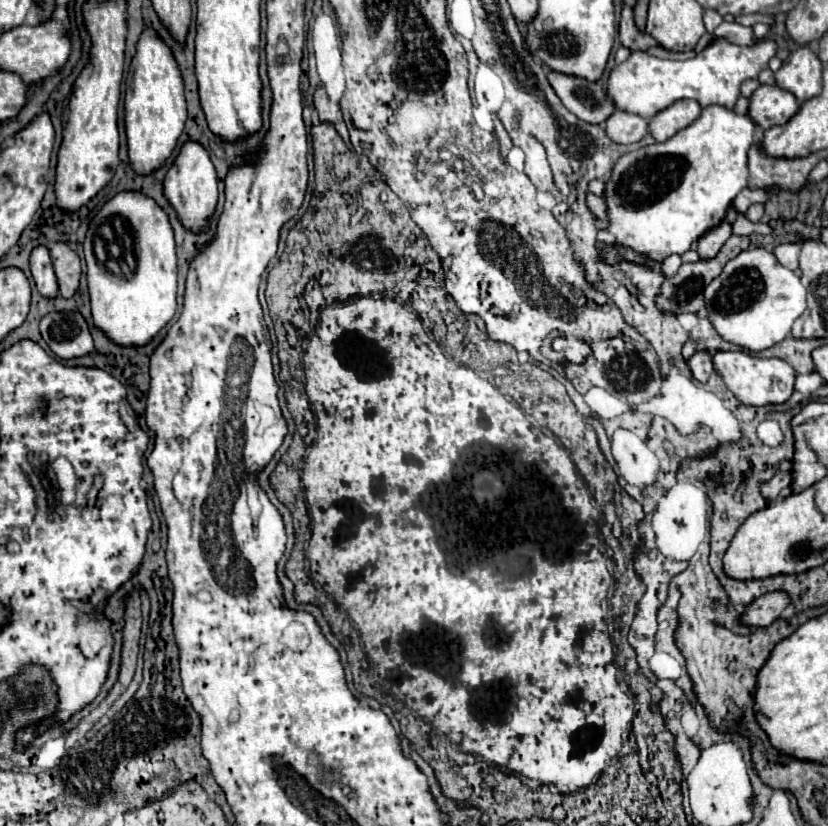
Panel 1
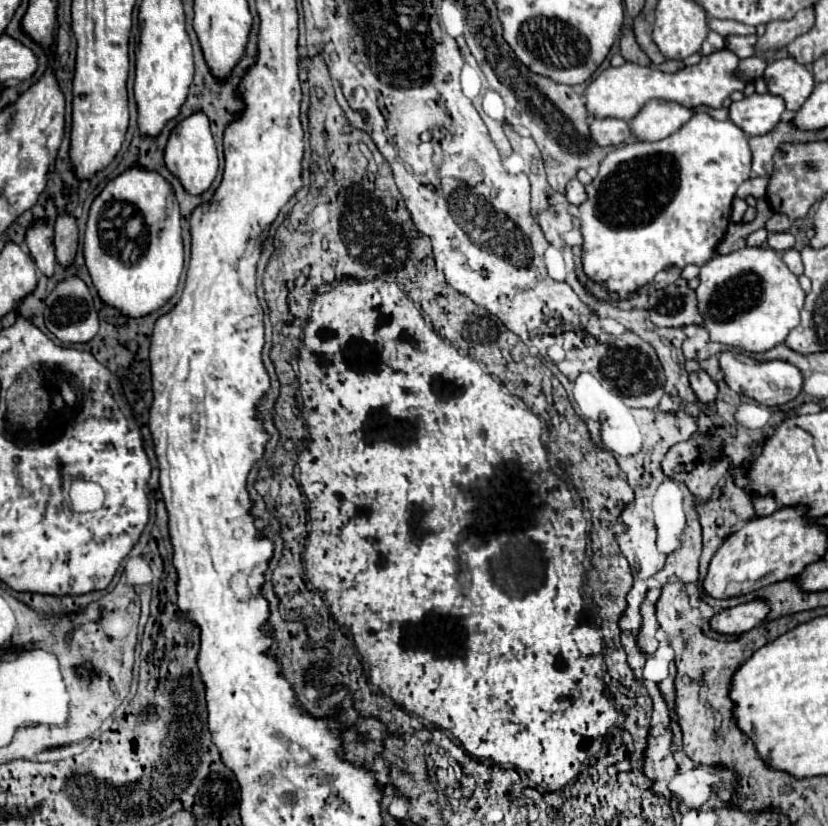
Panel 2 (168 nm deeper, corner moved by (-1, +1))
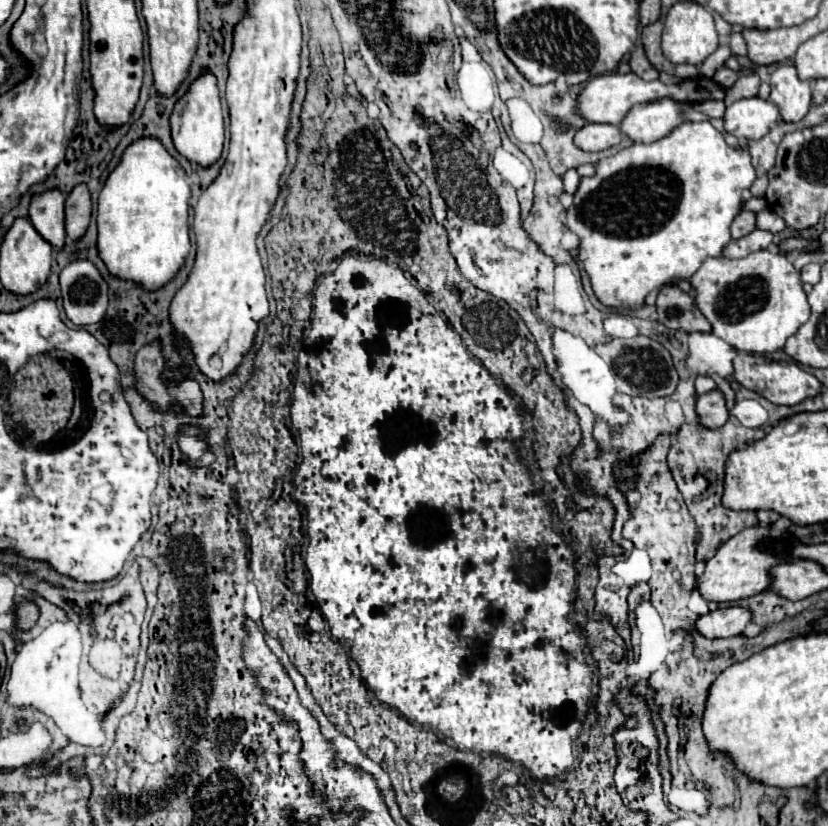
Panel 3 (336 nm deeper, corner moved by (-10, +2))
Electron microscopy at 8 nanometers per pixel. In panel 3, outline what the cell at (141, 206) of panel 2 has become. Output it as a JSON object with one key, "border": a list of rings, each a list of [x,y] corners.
{"border":[[[154,136],[130,142],[98,198],[98,252],[108,270],[118,278],[134,278],[150,290],[170,282],[190,250],[188,202],[188,176],[162,142]]]}

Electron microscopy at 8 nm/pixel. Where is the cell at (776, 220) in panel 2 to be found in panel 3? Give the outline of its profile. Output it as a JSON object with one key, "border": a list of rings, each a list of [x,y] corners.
{"border":[[[764,208],[764,210],[756,212],[756,228],[758,228],[758,230],[766,230],[766,232],[776,234],[776,232],[782,232],[782,230],[786,228],[786,224],[784,224],[782,218],[778,218],[772,210]]]}

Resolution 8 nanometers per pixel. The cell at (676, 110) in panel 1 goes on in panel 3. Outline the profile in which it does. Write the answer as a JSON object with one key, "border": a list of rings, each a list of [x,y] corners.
{"border":[[[662,98],[630,108],[624,122],[620,122],[620,130],[632,142],[648,144],[668,136],[682,122],[684,118],[678,104],[672,98]]]}

